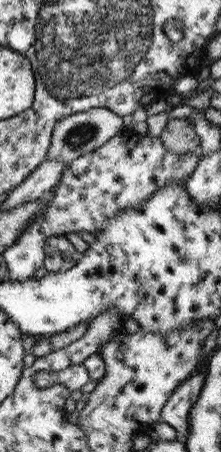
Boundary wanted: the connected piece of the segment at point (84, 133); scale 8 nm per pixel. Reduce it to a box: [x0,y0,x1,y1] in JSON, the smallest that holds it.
[45,107,127,163]

